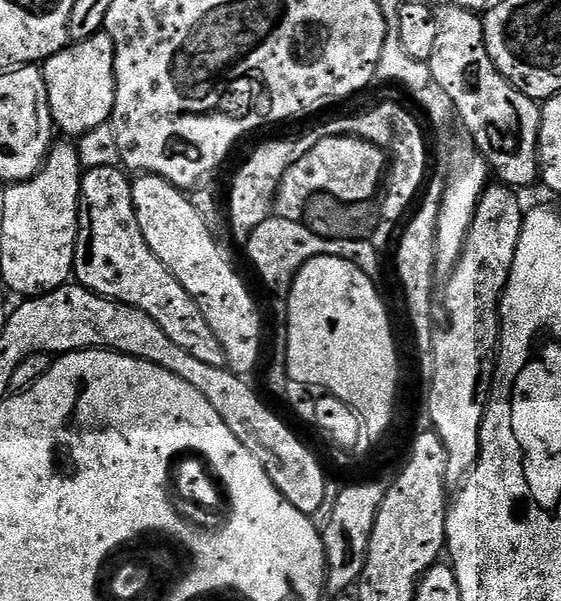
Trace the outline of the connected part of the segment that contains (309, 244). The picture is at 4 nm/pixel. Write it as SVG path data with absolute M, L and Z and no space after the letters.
M275 214L268 217L266 222L262 222L262 226L258 226L258 230L254 230L254 234L250 234L250 238L246 242L248 248L248 260L256 267L256 272L260 275L260 280L272 292L287 293L291 288L294 278L302 270L302 266L306 266L308 260L313 260L319 256L329 256L330 258L342 258L346 262L350 262L354 266L358 266L358 270L362 270L362 274L366 274L374 281L383 281L384 264L380 261L382 256L381 249L373 246L371 240L347 240L346 238L322 238L322 234L314 234L314 230L310 230L300 220L291 220L290 218L282 218Z

